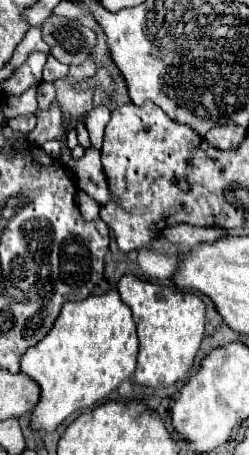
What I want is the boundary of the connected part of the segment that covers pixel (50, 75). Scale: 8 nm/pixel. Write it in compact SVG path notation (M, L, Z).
M49 57L47 63L45 63L45 69L43 69L43 79L45 81L57 81L57 79L65 77L67 73L69 73L69 67L67 65L63 65L57 59Z

